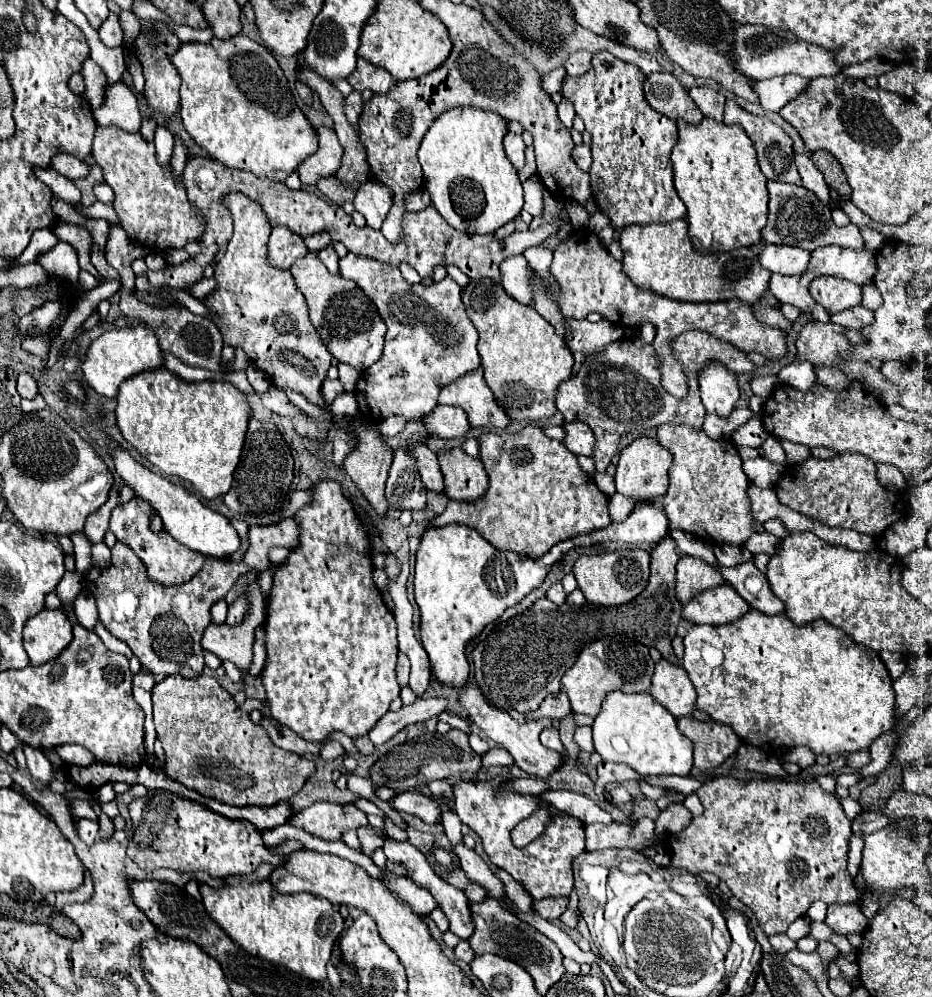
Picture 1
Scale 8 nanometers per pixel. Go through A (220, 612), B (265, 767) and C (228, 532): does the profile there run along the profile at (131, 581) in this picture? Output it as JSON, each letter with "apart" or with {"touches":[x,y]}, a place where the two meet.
{"A":{"touches":[211,606]},"B":{"touches":[184,676]},"C":{"touches":[218,557]}}

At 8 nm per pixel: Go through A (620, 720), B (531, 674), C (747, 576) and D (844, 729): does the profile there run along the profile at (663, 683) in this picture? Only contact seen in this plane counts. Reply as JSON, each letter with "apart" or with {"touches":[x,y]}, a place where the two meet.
{"A":{"touches":[662,705]},"B":{"touches":[670,661]},"C":"apart","D":{"touches":[690,682]}}

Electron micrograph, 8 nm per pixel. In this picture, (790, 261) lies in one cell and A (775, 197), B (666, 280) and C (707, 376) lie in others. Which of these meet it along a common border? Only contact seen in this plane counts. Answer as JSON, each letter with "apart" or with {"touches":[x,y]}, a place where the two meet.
{"A":{"touches":[789,245]},"B":{"touches":[762,265]},"C":"apart"}

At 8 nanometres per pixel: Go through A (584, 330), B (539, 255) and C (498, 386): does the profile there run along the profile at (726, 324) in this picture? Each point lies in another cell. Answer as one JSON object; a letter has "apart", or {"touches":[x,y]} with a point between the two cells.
{"A":{"touches":[614,323]},"B":{"touches":[530,265]},"C":{"touches":[514,298]}}

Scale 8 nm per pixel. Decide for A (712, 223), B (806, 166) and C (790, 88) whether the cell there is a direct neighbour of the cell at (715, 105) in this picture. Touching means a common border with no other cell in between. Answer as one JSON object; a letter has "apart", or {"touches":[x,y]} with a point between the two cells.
{"A":{"touches":[713,118]},"B":"apart","C":"apart"}

